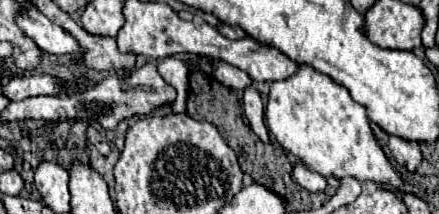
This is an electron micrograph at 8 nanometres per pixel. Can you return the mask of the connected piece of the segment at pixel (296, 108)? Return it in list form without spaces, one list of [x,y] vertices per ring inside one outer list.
[[[301,66],[297,74],[283,82],[273,82],[265,106],[265,122],[271,136],[283,146],[285,152],[301,160],[301,164],[325,178],[357,178],[375,184],[387,184],[403,194],[419,194],[419,188],[401,178],[389,162],[369,126],[367,110],[355,102],[351,94],[331,80],[329,76]]]

